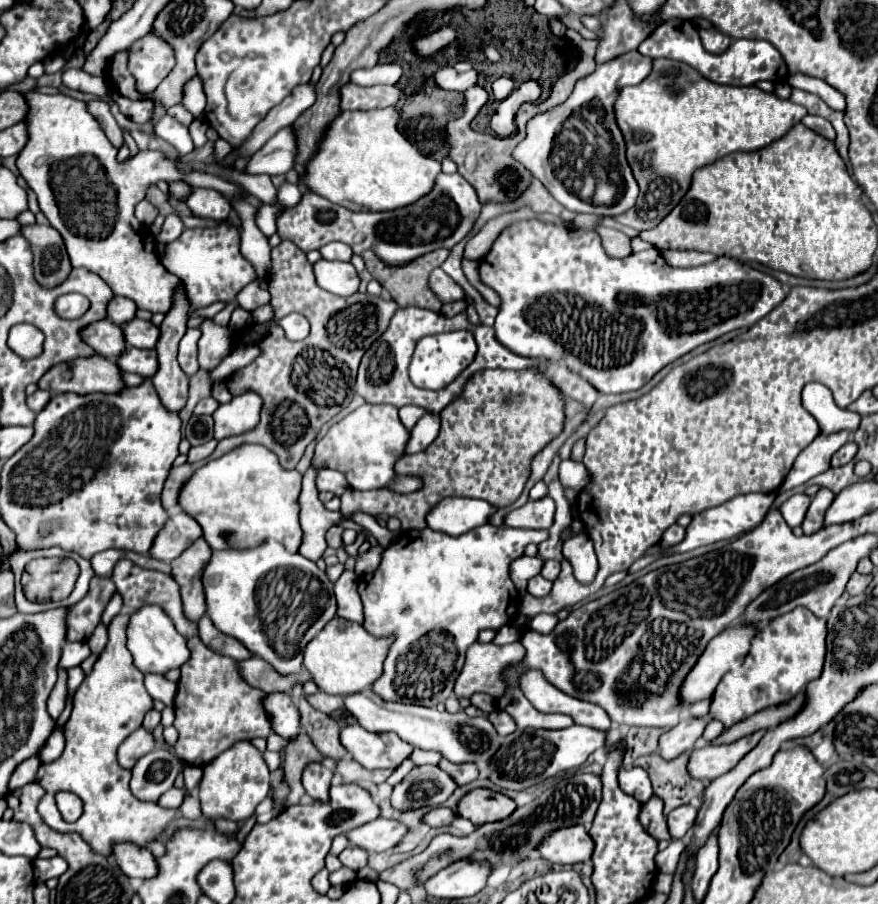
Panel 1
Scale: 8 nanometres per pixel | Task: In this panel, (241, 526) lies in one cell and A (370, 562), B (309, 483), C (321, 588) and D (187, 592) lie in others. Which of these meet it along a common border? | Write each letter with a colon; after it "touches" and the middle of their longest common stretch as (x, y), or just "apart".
A: apart
B: touches (299, 514)
C: touches (258, 546)
D: touches (207, 543)

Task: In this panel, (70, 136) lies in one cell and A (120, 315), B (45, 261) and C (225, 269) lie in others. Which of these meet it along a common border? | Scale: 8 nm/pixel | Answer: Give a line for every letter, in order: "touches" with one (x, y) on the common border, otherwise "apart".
A: touches (128, 298)
B: touches (64, 243)
C: touches (169, 271)

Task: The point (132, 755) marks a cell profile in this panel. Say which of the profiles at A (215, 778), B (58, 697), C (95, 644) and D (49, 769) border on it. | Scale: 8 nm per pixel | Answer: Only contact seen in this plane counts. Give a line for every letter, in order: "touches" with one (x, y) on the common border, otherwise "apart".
A: apart
B: apart
C: apart
D: touches (117, 749)

